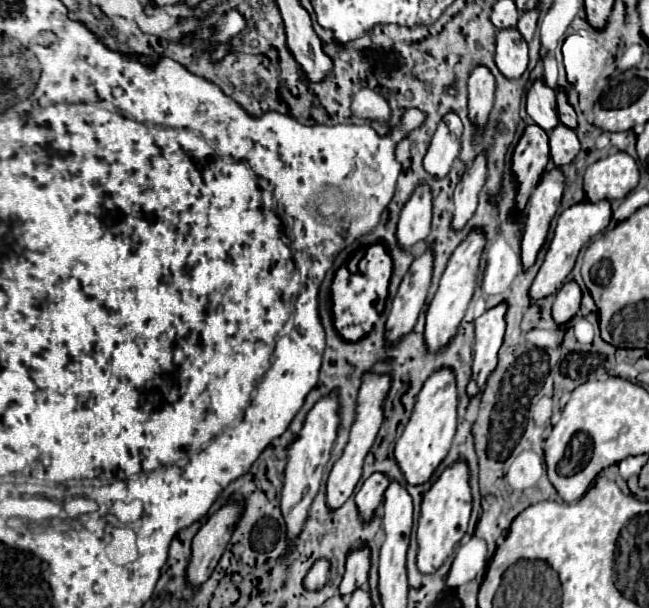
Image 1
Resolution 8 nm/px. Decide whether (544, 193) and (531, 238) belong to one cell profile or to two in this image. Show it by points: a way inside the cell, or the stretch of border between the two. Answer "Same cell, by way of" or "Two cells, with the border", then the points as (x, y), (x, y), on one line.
Same cell, by way of (533, 214)

